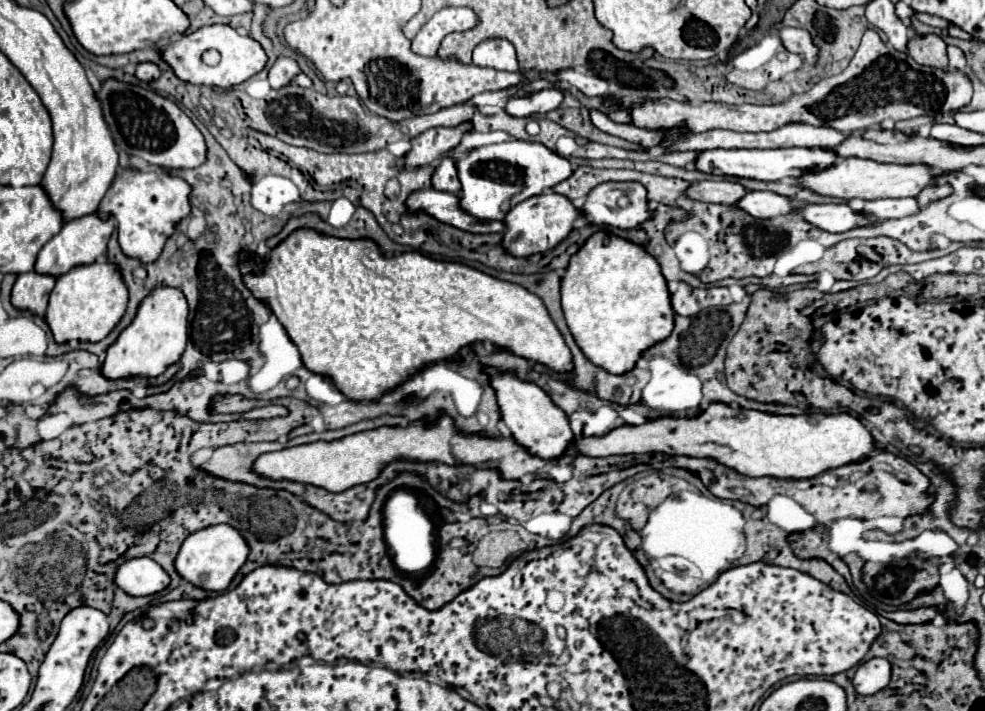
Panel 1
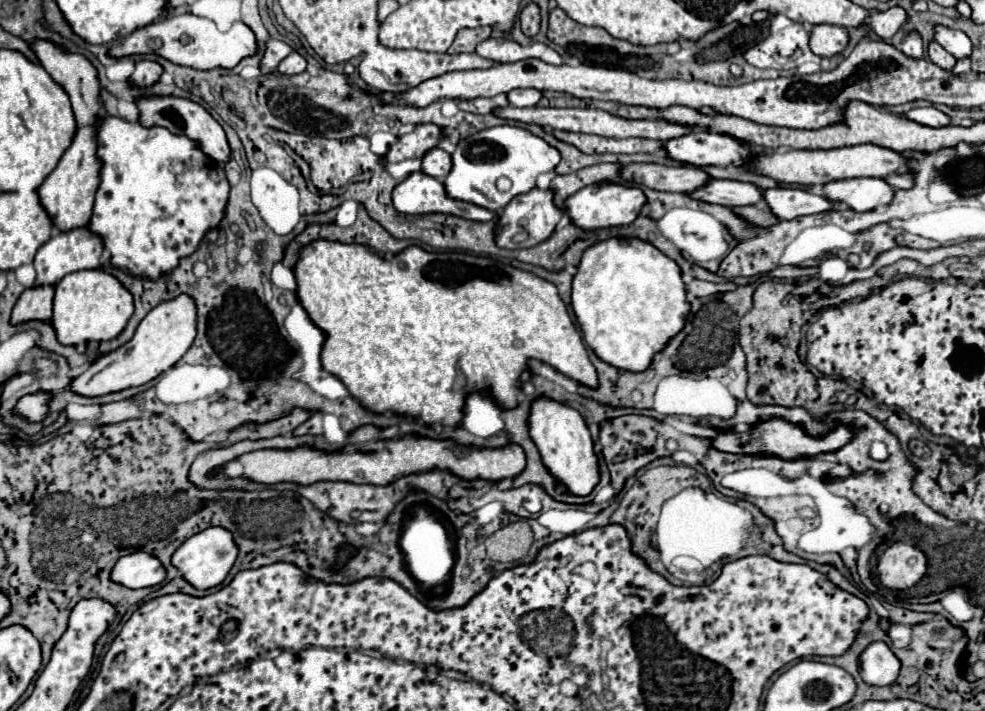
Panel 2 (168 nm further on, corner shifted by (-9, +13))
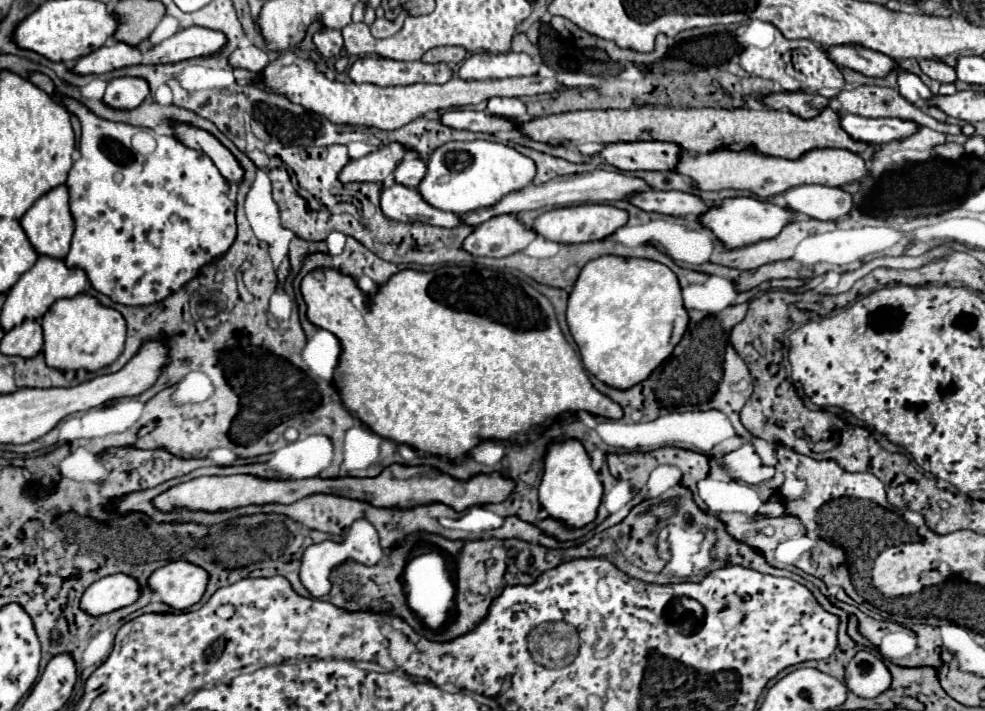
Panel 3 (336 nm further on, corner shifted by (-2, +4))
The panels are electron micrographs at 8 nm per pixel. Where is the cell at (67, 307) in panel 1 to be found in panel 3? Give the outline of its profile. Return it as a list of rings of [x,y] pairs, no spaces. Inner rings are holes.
[[[78,293],[76,297],[56,301],[40,319],[40,323],[44,329],[44,359],[50,367],[56,367],[60,371],[98,371],[116,361],[124,349],[124,317],[116,309],[100,305],[100,301],[88,293]]]

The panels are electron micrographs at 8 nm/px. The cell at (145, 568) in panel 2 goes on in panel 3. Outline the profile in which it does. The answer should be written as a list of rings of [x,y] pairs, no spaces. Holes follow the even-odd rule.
[[[114,573],[92,583],[82,595],[80,607],[90,615],[104,615],[134,603],[140,597],[140,585],[136,577],[126,573]]]

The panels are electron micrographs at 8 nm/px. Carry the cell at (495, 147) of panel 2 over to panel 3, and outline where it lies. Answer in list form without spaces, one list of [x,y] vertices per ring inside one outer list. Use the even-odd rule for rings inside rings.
[[[452,141],[436,149],[428,159],[428,173],[418,185],[420,195],[432,207],[468,215],[472,211],[494,207],[502,197],[520,191],[536,177],[536,165],[530,157],[498,141]]]

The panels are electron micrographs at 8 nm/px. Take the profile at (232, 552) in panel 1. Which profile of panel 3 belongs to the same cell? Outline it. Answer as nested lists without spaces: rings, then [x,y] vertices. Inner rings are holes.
[[[178,559],[156,569],[148,583],[164,603],[174,609],[188,609],[198,603],[206,591],[210,573],[200,565]]]

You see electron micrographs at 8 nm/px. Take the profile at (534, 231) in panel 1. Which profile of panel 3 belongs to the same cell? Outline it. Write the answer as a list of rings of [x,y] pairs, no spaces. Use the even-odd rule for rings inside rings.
[[[506,213],[484,221],[466,237],[464,249],[472,255],[508,257],[526,249],[536,237],[536,231],[526,227],[516,213]]]

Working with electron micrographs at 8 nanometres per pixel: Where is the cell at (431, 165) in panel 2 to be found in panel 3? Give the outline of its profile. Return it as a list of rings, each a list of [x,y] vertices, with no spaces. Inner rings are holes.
[[[404,159],[396,167],[394,175],[396,175],[398,183],[402,183],[406,187],[418,187],[420,181],[424,179],[426,171],[428,171],[428,163],[426,161],[422,161],[422,159]]]

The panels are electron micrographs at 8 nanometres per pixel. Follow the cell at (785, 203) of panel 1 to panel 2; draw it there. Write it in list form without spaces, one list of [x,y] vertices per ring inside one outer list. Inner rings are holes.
[[[709,180],[703,188],[699,188],[699,192],[691,192],[689,196],[701,202],[719,204],[727,208],[755,204],[763,198],[761,190],[755,184],[735,180]]]

